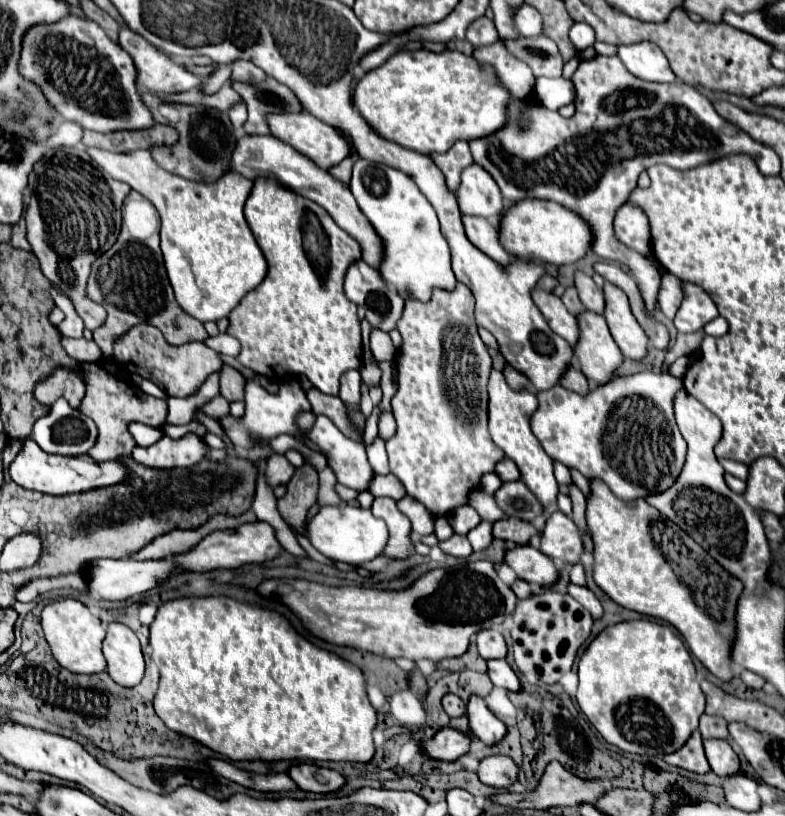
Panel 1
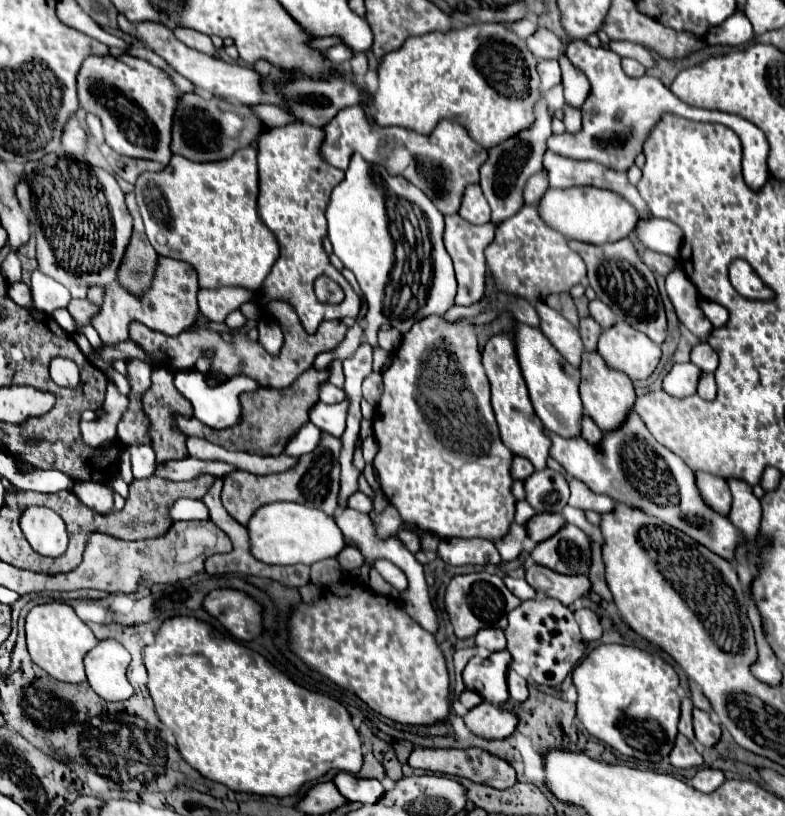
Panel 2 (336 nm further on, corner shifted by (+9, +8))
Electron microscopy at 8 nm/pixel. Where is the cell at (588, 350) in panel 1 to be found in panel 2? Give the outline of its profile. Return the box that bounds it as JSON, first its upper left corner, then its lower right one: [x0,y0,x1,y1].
[580,350,634,432]

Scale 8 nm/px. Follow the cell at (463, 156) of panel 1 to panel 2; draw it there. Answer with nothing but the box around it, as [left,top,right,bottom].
[320,106,488,214]

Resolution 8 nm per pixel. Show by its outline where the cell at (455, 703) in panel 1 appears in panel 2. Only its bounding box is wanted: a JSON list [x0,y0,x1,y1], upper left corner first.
[460,690,482,708]

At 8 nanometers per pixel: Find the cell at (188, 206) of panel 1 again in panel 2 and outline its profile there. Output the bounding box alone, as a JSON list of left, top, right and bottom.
[134,146,278,290]

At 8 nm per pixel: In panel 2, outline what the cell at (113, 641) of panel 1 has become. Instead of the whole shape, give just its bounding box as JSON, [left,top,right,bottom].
[86,640,132,702]

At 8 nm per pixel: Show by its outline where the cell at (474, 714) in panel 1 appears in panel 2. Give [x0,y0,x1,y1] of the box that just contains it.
[462,650,510,704]

